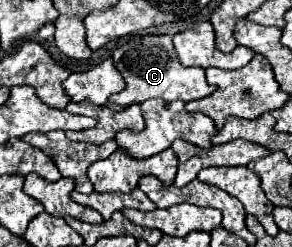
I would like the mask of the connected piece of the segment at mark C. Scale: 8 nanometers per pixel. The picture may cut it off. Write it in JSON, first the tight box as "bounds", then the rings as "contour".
{"bounds":[110,35,214,107],"contour":[[[150,35],[142,39],[130,39],[112,53],[112,61],[114,61],[114,67],[122,73],[126,81],[126,89],[110,97],[110,101],[122,107],[144,103],[146,99],[152,99],[152,97],[160,97],[164,101],[182,99],[184,103],[188,103],[214,93],[214,85],[208,85],[202,67],[184,67],[178,61],[170,35]]]}

